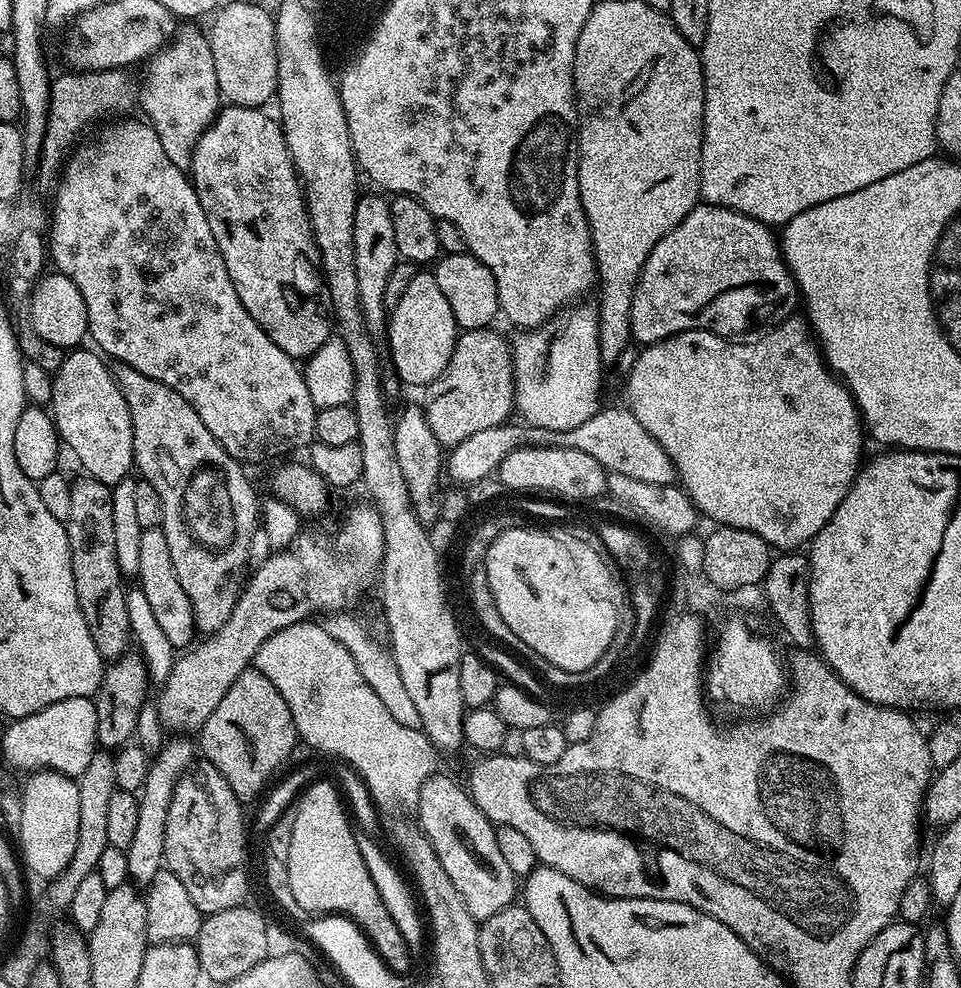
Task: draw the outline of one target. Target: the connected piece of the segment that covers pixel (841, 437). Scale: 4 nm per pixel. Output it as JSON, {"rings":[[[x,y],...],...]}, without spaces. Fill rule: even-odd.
{"rings":[[[792,318],[778,325],[777,328],[769,330],[765,336],[752,340],[749,344],[734,342],[730,350],[720,352],[720,343],[725,337],[710,332],[705,328],[691,328],[685,332],[673,332],[670,338],[660,340],[656,344],[650,344],[640,348],[637,361],[634,366],[626,372],[628,378],[628,411],[646,426],[646,430],[666,450],[666,454],[674,462],[676,474],[683,490],[687,492],[689,499],[696,505],[696,511],[716,520],[717,525],[730,528],[741,528],[758,534],[768,543],[773,550],[800,550],[803,549],[817,534],[826,526],[826,522],[838,510],[842,498],[852,488],[856,481],[856,473],[862,467],[860,460],[860,447],[866,441],[866,432],[862,427],[860,409],[856,406],[856,400],[844,385],[839,376],[832,371],[824,362],[824,353],[820,351],[819,343],[814,339],[810,331],[807,319]]]}

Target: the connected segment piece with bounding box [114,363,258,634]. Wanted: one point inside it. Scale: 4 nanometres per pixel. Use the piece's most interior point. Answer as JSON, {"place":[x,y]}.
{"place":[210,513]}

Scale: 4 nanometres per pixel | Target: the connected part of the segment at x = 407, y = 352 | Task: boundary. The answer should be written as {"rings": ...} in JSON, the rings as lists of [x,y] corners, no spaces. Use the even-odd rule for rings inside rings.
{"rings":[[[428,270],[415,273],[406,286],[398,306],[390,310],[388,318],[388,352],[392,355],[391,367],[405,385],[420,384],[427,386],[434,383],[444,373],[450,358],[454,354],[458,329],[454,314],[438,286],[435,275]]]}

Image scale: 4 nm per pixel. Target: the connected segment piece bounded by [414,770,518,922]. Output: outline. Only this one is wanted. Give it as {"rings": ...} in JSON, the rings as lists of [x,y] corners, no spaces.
{"rings":[[[437,770],[430,778],[426,778],[426,782],[422,782],[422,790],[418,794],[414,812],[415,815],[420,815],[418,826],[426,834],[430,846],[434,846],[434,854],[438,854],[438,862],[442,862],[446,874],[450,874],[454,890],[462,894],[466,910],[470,910],[470,914],[477,922],[482,922],[498,914],[498,910],[509,907],[515,901],[512,900],[515,896],[517,899],[518,877],[512,873],[510,865],[502,859],[502,854],[498,851],[498,838],[492,821],[486,818],[486,814],[482,814],[480,807],[472,801],[472,797],[461,785],[459,788],[450,777],[443,776],[442,772]]]}

